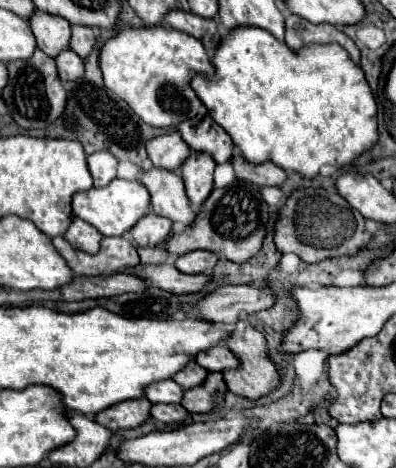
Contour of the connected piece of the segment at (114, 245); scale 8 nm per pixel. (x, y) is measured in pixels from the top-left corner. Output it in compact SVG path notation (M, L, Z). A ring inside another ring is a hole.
M53 238L55 248L67 260L77 276L111 276L117 272L131 270L139 264L139 254L133 242L127 238L103 238L97 254L73 250L65 238Z

